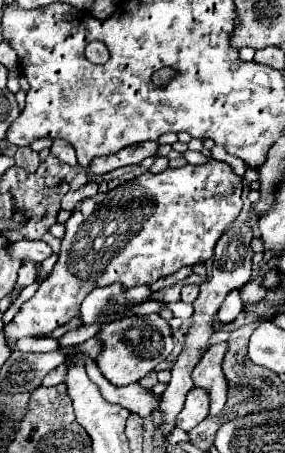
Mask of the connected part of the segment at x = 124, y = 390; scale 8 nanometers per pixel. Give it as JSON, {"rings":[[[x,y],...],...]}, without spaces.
{"rings":[[[85,356],[83,358],[87,362],[87,374],[89,378],[101,388],[101,394],[105,400],[113,402],[113,404],[121,404],[123,408],[139,414],[139,416],[149,416],[161,402],[161,396],[153,396],[151,390],[143,390],[139,384],[129,384],[129,386],[113,386],[109,384],[109,380],[105,380],[105,376],[101,376],[101,370],[97,368],[97,364]]]}

